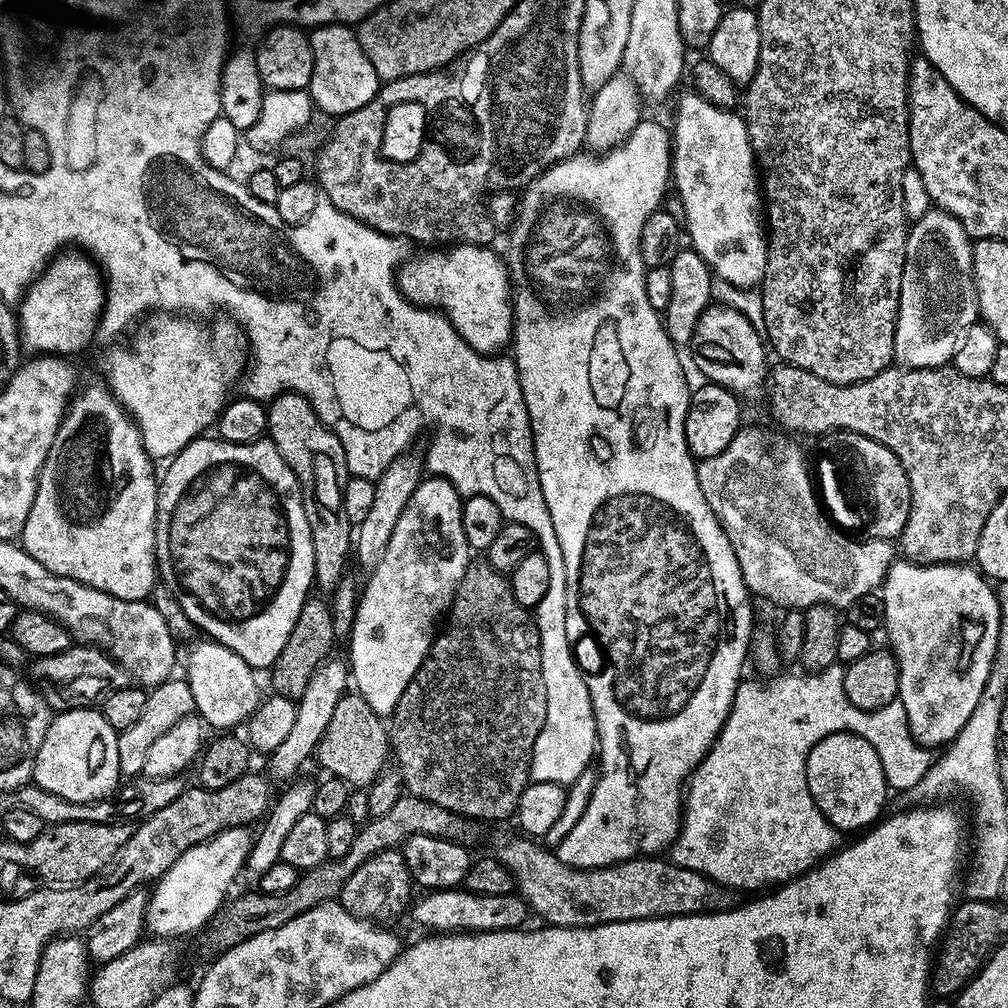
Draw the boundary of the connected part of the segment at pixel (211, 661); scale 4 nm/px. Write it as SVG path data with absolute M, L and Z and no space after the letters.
M215 642L197 643L192 657L188 660L186 679L192 687L197 713L205 725L220 728L216 730L236 730L236 727L251 720L262 703L257 673L238 654L226 646Z

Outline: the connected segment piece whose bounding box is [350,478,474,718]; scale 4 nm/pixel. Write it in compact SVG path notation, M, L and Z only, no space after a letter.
M428 478L421 482L406 510L402 511L386 549L386 558L371 575L368 589L363 589L360 607L356 610L356 625L350 637L350 676L355 691L372 707L374 714L382 718L390 718L396 713L402 694L406 694L410 682L428 659L438 629L451 612L452 602L473 563L474 553L466 542L466 526L462 526L463 513L464 500L449 480Z

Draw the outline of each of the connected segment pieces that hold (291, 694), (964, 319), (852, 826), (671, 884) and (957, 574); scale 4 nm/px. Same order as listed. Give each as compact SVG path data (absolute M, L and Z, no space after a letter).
M310 598L304 603L304 609L298 618L298 626L294 626L294 634L290 634L286 642L286 650L282 650L282 654L270 669L271 691L277 696L284 696L287 700L299 702L309 689L314 676L328 664L333 655L332 647L337 647L337 644L331 603L327 599Z
M928 212L926 218L915 221L910 228L896 331L895 363L905 368L942 368L951 365L980 316L977 291L968 285L968 246L974 241L971 236L964 240L968 231L960 232L962 222L959 220L957 224L952 224L955 218L948 220L950 215L941 212L939 216L934 216Z
M854 735L831 736L817 746L808 759L808 785L820 813L841 833L871 829L881 819L890 795L875 748Z
M519 838L520 840L516 840L509 844L508 848L504 852L504 856L502 855L502 862L504 866L508 869L508 871L513 876L513 881L519 895L523 897L525 901L527 901L529 905L529 909L536 915L536 913L544 918L544 921L547 925L551 927L558 928L597 928L602 925L612 925L612 924L625 924L626 922L632 921L646 921L646 920L659 920L659 919L668 919L670 917L680 917L680 916L697 916L703 915L704 913L710 911L731 911L733 908L739 907L740 899L739 895L733 890L729 888L724 888L719 884L713 883L711 880L705 879L704 876L698 875L696 872L692 872L686 868L679 868L675 864L670 863L669 861L662 862L660 858L653 858L650 856L643 856L633 858L627 861L621 861L619 864L613 865L610 868L602 868L600 870L582 870L572 868L566 863L563 863L557 853L553 851L547 850L543 845L540 845L537 841L534 841L530 838Z
M897 562L884 579L882 599L884 628L892 643L890 651L900 667L899 701L906 708L909 730L920 747L943 749L955 743L962 733L990 681L999 646L1000 598L997 589L972 566L923 568L920 564Z

